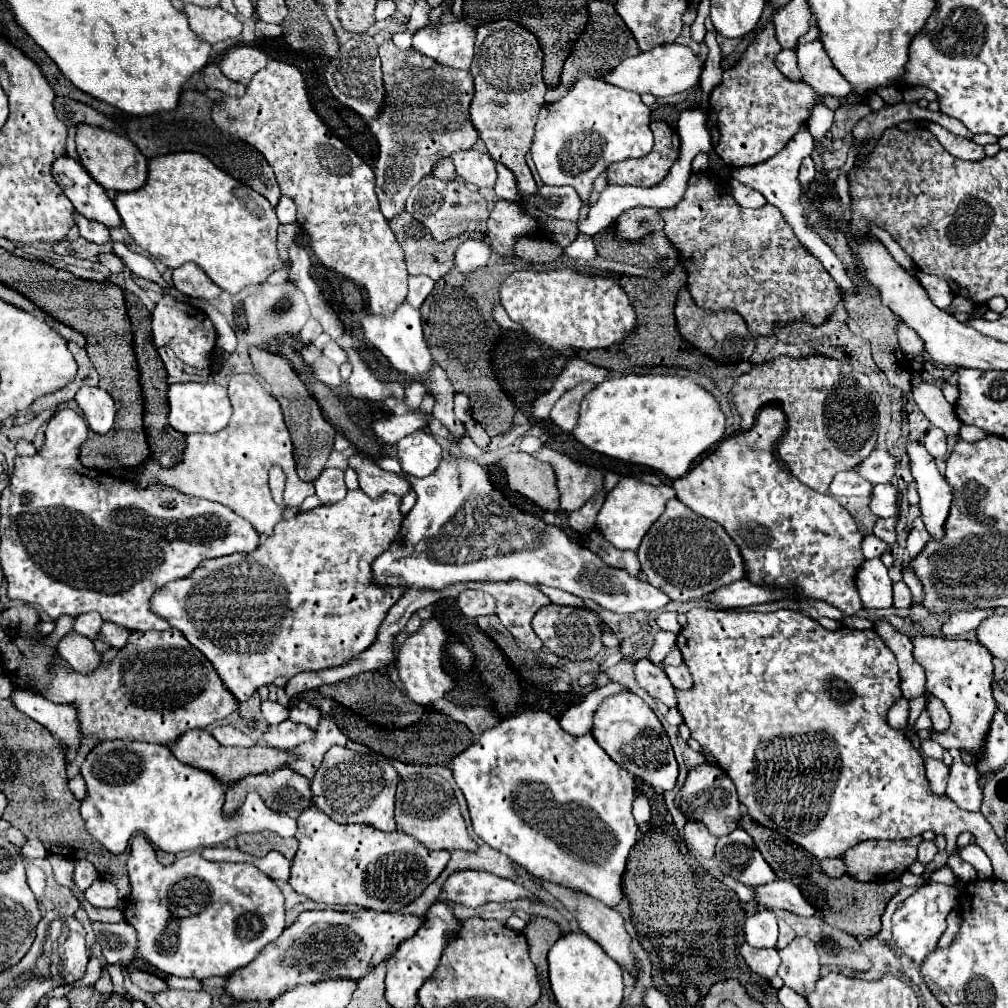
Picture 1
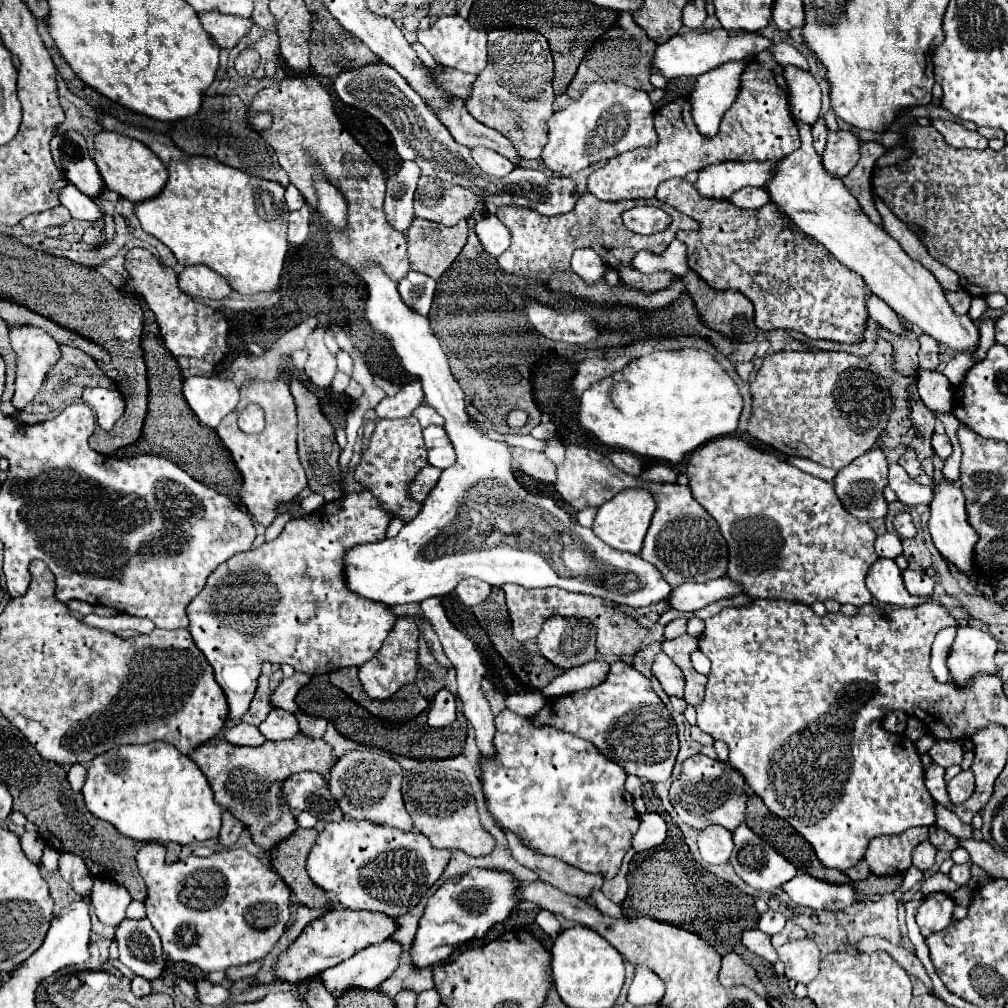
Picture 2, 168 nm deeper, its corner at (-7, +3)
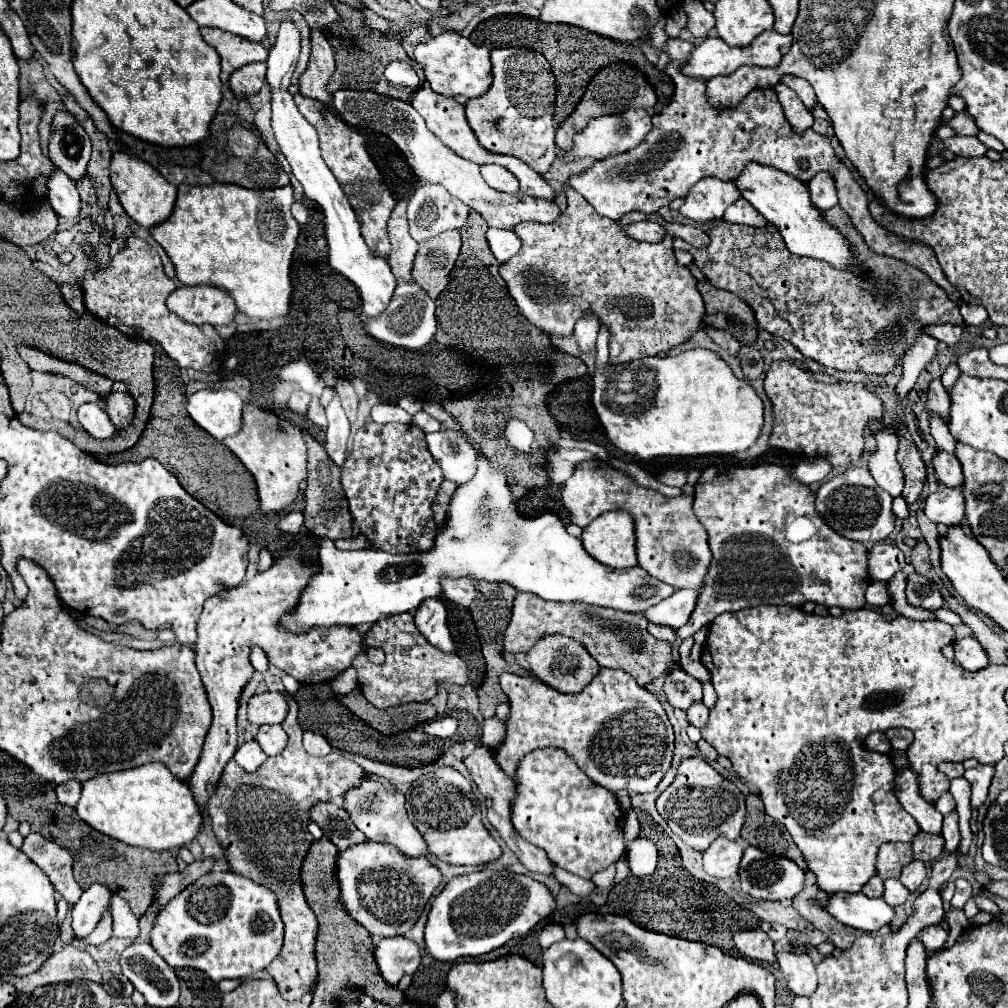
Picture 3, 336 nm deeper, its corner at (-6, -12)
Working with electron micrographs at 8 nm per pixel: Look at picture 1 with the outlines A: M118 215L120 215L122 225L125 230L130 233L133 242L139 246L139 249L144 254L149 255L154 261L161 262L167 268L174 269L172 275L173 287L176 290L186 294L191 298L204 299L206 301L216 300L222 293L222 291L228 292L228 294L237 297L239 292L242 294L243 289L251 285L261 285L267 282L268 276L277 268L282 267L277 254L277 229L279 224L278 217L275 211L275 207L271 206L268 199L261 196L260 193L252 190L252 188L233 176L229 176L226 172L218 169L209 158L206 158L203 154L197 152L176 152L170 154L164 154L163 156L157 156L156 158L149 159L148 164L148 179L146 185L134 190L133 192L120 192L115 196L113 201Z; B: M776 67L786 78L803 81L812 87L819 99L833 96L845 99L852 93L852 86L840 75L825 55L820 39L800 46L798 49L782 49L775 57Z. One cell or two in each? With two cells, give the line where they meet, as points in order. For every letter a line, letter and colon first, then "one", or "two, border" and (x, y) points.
A: two, border (174, 269), (187, 261), (192, 261), (223, 290)
B: two, border (795, 49), (796, 65), (802, 80)

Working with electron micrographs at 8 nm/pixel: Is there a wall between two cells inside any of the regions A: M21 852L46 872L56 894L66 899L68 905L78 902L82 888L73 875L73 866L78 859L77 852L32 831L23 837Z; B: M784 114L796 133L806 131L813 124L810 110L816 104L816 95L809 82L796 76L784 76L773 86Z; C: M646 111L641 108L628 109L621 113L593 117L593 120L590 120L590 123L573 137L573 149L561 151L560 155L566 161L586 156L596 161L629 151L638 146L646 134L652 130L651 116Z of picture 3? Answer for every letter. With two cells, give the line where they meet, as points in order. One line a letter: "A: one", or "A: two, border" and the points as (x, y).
A: one
B: two, border (780, 82), (788, 86), (809, 110)
C: one

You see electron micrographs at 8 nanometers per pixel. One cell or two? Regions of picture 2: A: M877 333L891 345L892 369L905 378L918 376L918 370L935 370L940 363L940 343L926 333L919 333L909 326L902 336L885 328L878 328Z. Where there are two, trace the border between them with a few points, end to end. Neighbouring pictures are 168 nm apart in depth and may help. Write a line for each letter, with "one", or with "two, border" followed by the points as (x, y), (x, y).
A: two, border (919, 333), (917, 335), (919, 345), (916, 352), (919, 369)

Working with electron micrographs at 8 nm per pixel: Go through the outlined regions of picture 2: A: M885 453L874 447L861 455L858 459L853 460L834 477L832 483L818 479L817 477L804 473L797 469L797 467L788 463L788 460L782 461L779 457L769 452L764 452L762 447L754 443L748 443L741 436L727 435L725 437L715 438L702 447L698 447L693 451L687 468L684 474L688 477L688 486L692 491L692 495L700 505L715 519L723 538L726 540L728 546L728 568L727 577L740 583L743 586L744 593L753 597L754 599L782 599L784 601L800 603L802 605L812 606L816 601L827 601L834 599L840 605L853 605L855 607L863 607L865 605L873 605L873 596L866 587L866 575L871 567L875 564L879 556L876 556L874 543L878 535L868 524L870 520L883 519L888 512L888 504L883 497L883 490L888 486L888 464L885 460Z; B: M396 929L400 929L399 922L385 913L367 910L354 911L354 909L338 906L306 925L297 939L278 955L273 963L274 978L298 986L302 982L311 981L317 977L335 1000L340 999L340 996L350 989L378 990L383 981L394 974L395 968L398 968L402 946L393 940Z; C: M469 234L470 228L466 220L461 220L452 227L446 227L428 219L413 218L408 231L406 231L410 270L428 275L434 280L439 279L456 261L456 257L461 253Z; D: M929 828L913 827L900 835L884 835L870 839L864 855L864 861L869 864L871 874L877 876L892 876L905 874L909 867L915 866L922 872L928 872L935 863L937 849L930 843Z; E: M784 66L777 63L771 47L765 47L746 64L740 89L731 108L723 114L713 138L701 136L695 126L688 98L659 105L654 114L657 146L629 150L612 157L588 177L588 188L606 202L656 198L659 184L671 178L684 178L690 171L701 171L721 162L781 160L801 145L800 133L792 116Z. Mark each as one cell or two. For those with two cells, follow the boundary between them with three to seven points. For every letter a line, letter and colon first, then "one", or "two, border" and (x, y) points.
A: two, border (832, 483), (834, 492), (842, 506), (858, 520), (867, 522)
B: two, border (392, 939), (388, 937), (385, 940), (369, 944), (341, 962), (323, 969), (316, 976)
C: one
D: two, border (927, 840), (923, 840), (912, 851), (912, 865)
E: one

